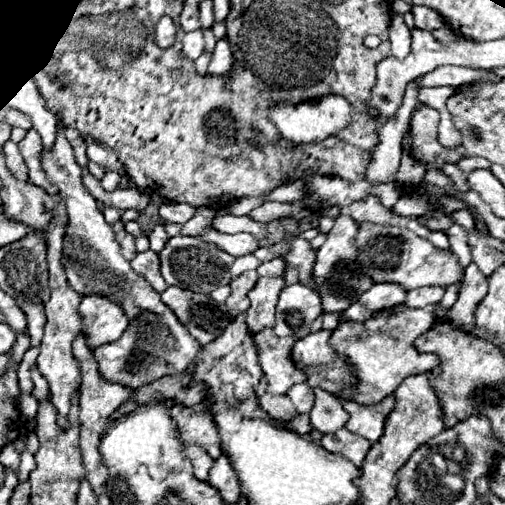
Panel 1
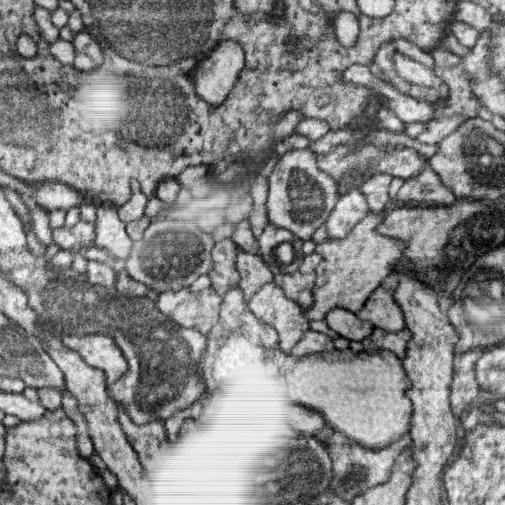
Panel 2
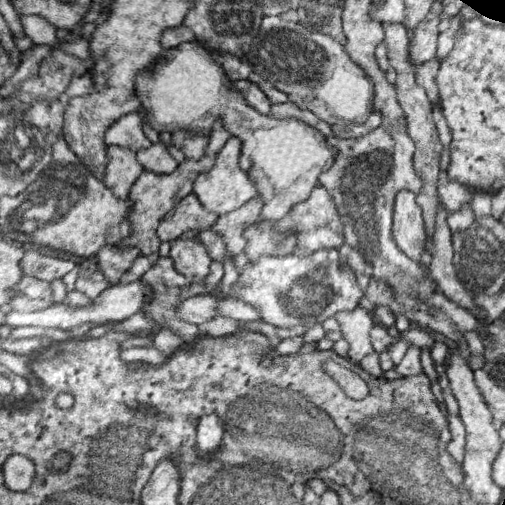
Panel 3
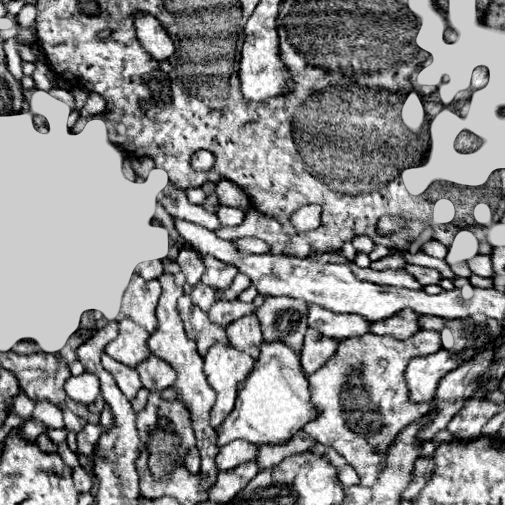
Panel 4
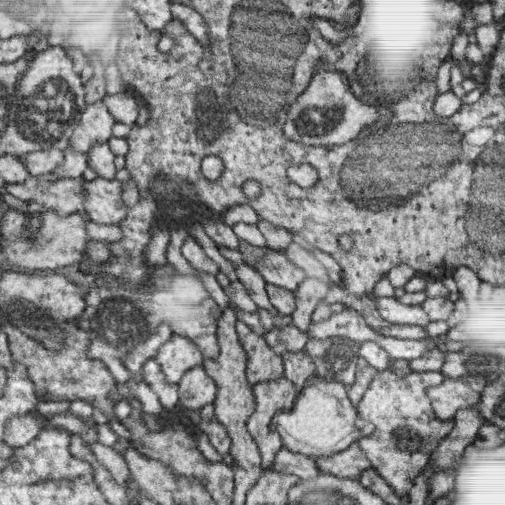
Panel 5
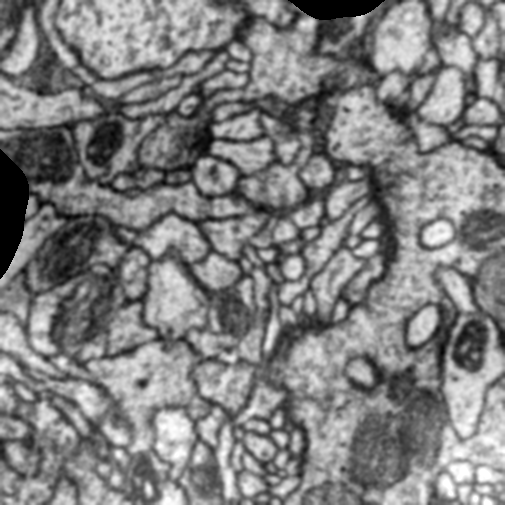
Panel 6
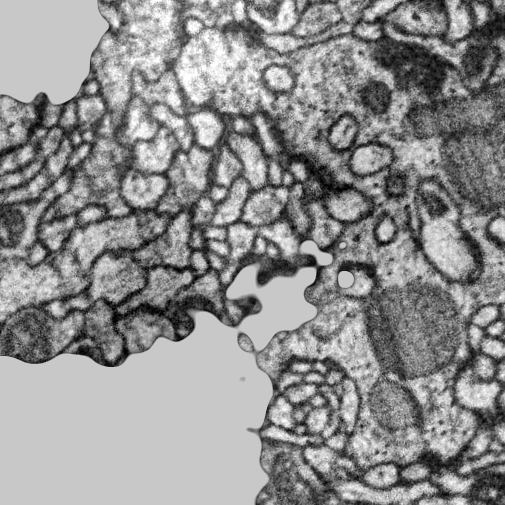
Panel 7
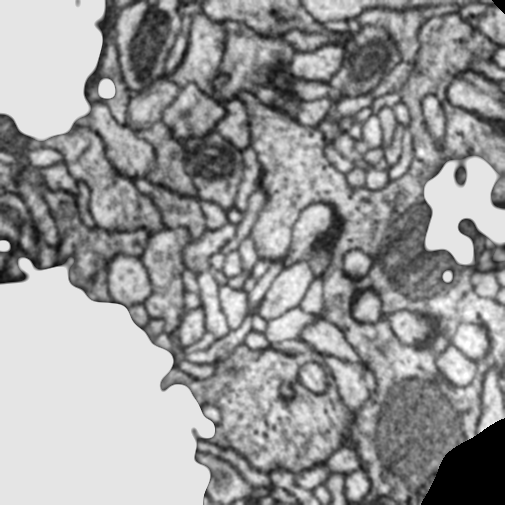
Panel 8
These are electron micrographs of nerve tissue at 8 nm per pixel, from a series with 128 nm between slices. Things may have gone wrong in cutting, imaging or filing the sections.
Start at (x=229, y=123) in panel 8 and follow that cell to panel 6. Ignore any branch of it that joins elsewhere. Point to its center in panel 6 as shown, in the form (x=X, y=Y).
(x=209, y=345)

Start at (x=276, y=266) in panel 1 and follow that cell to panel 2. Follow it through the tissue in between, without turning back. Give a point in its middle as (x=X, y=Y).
(x=241, y=236)

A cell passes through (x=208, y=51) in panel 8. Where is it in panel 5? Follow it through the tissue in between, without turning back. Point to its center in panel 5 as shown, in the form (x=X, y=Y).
(x=350, y=465)

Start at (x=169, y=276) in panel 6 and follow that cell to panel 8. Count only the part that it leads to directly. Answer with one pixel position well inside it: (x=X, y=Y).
(x=192, y=110)

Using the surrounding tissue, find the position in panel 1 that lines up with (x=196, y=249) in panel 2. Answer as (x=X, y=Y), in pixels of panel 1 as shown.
(x=221, y=271)

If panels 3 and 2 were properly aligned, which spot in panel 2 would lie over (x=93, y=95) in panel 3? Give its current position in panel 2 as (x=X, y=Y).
(x=429, y=363)

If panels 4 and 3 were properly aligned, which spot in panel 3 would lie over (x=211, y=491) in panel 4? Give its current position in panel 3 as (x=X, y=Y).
(x=246, y=68)

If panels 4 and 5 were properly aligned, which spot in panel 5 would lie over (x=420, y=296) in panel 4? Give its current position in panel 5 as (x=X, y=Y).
(x=439, y=329)

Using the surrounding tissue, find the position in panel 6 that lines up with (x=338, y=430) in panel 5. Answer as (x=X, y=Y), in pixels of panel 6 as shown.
(x=169, y=314)

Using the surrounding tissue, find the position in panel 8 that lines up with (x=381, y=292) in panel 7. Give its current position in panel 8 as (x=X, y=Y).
(x=381, y=264)

